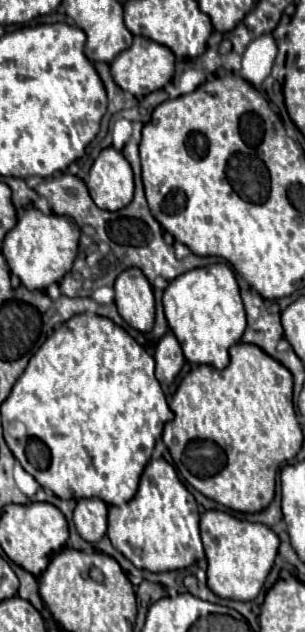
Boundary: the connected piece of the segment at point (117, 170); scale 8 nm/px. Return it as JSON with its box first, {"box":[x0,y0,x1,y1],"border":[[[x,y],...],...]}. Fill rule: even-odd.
{"box":[86,148,134,212],"border":[[[114,148],[102,150],[90,168],[86,186],[94,204],[102,210],[116,212],[128,206],[134,196],[134,178],[122,152]]]}

